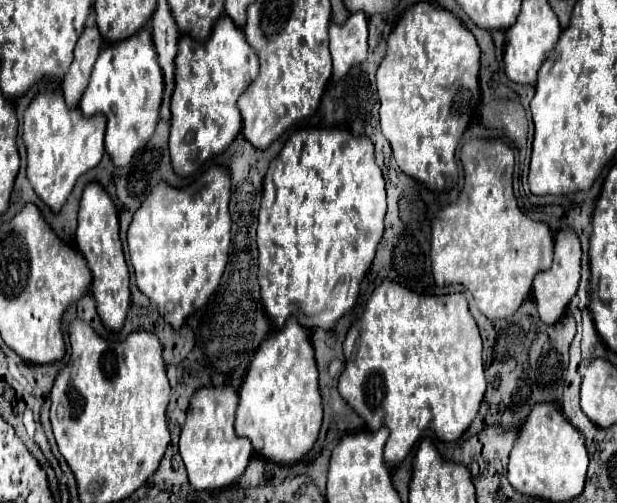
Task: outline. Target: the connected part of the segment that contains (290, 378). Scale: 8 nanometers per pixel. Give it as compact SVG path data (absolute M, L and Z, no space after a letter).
M288 317L282 329L274 331L262 345L258 347L258 353L254 355L250 369L240 385L238 391L238 411L236 411L236 433L250 439L254 451L264 457L272 459L276 463L294 463L300 461L314 445L320 425L322 425L322 399L318 393L318 369L314 359L314 347L310 343L308 331L294 321L294 317Z

